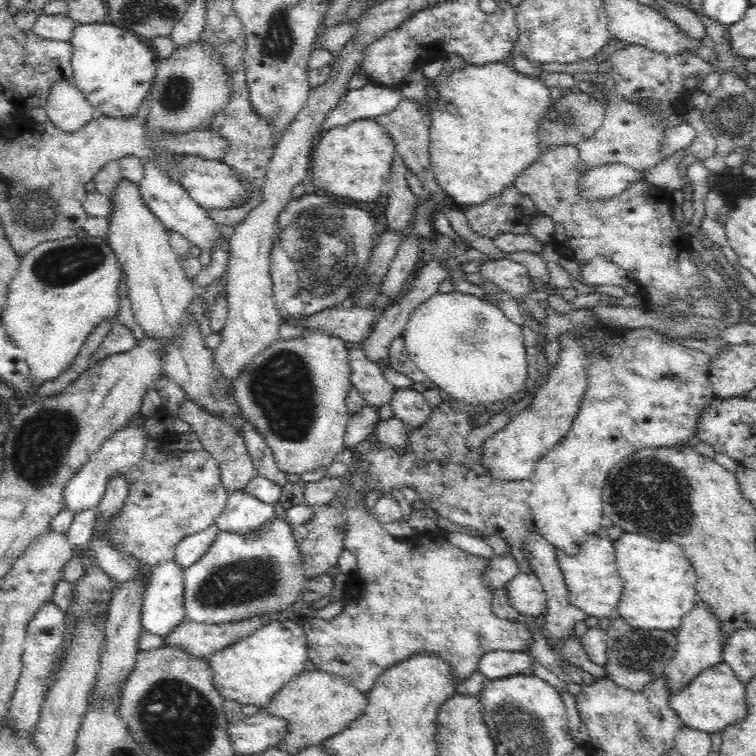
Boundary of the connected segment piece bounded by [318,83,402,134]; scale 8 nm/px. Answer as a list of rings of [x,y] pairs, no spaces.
[[[367,83],[358,90],[348,90],[340,102],[330,112],[320,125],[320,132],[325,133],[331,127],[354,122],[358,119],[375,119],[388,114],[402,100],[400,86],[388,87]]]

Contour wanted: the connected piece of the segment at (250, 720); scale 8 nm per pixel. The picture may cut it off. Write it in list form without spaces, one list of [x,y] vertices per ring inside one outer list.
[[[262,710],[249,717],[243,716],[235,723],[228,721],[228,735],[235,755],[262,754],[268,747],[277,746],[286,733],[284,718]]]

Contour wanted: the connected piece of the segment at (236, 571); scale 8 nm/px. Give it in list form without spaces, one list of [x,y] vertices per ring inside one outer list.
[[[274,515],[261,527],[251,531],[219,530],[214,544],[193,566],[182,573],[185,618],[206,625],[232,624],[245,618],[276,616],[288,610],[307,610],[304,603],[304,586],[308,581],[303,576],[305,556],[298,551],[293,526]]]

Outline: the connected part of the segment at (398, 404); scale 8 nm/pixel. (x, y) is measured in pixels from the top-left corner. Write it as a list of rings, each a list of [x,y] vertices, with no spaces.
[[[414,388],[397,389],[389,404],[393,418],[401,419],[408,430],[422,426],[431,416],[430,405]]]

